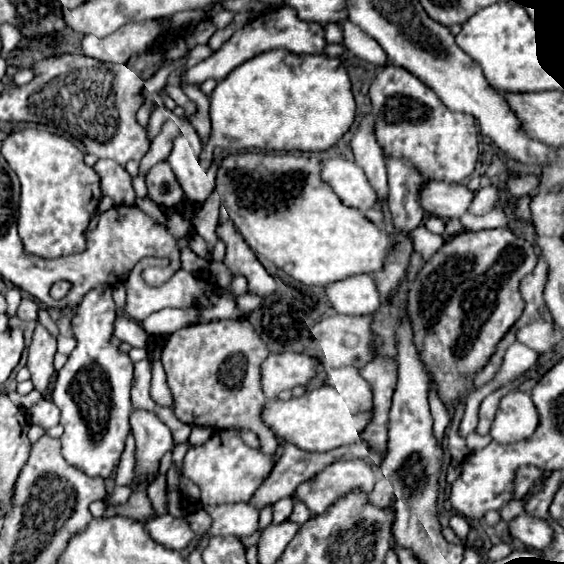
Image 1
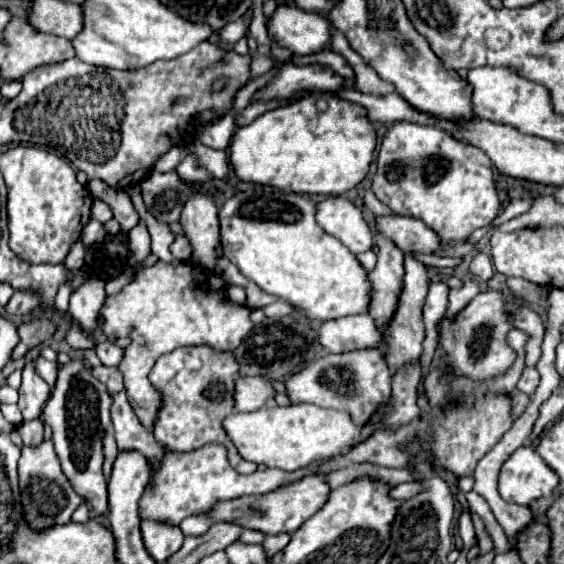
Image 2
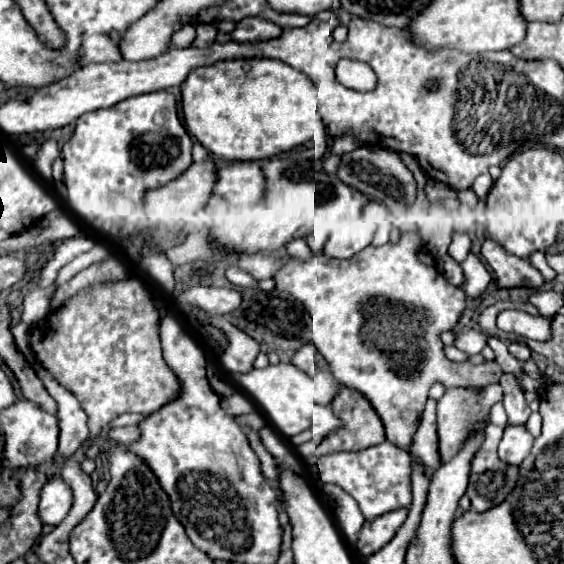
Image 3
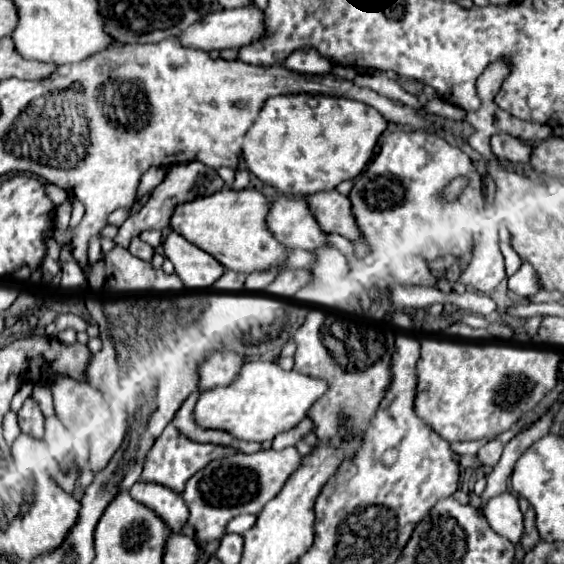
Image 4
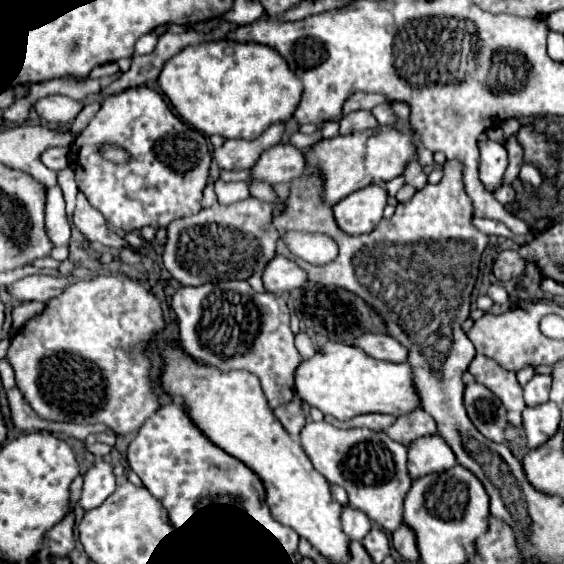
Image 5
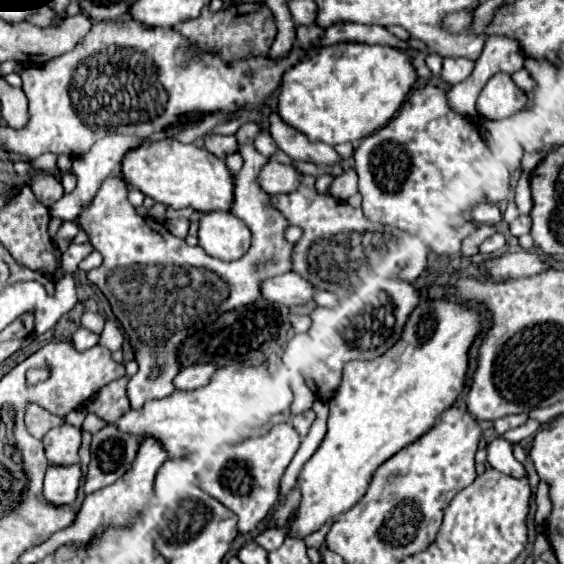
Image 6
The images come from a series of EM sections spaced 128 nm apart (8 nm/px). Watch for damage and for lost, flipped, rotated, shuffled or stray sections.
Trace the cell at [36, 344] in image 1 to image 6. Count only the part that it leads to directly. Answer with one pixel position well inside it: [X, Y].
[61, 444]

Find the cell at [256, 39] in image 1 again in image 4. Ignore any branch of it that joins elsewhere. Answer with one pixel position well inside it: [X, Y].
[305, 60]

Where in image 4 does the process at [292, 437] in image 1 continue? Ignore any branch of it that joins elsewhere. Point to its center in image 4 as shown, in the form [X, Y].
[262, 401]

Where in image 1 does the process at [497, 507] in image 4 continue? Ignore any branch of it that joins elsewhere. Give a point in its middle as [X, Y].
[536, 534]

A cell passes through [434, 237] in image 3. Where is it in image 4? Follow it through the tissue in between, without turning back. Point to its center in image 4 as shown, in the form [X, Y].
[187, 182]

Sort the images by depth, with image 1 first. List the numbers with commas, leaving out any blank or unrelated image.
1, 2, 3, 4, 5, 6

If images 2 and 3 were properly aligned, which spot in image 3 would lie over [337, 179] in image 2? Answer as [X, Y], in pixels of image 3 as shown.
[224, 144]

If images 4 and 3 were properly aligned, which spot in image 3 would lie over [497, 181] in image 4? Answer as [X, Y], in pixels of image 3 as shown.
[52, 143]

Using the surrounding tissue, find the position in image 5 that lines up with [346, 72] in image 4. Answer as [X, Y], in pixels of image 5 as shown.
[205, 26]

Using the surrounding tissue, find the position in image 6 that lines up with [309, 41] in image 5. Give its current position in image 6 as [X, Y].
[249, 60]

